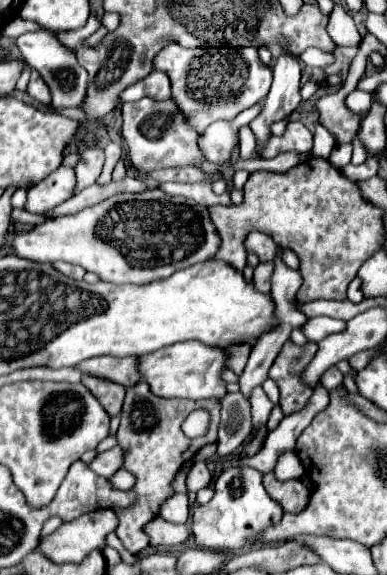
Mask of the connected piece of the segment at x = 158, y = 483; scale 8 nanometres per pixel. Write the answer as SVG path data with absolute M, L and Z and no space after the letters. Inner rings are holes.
M139 381L137 385L127 389L127 397L121 411L121 425L117 431L117 441L119 441L119 447L127 451L123 467L137 477L137 483L133 489L139 493L139 505L135 505L135 509L129 509L127 513L119 513L117 537L121 539L123 547L129 553L137 555L145 547L149 547L149 535L143 531L143 527L159 515L161 505L171 497L171 493L175 493L173 481L177 471L183 467L183 463L191 461L201 447L217 443L219 411L221 411L219 399L201 399L201 401L163 399L153 395L145 381ZM195 409L207 409L211 413L211 427L205 437L187 439L181 431L181 423Z

